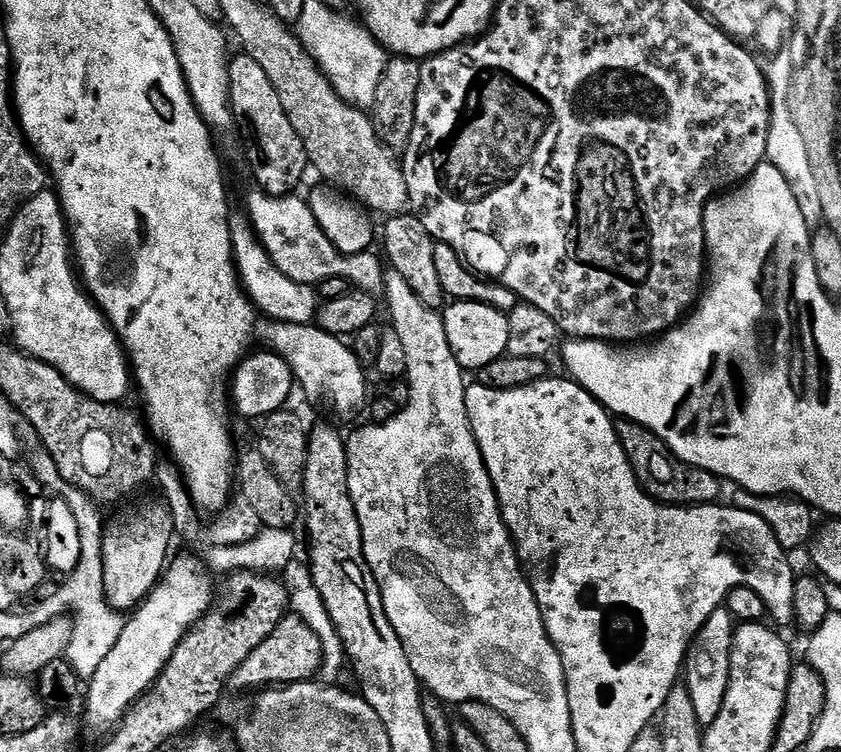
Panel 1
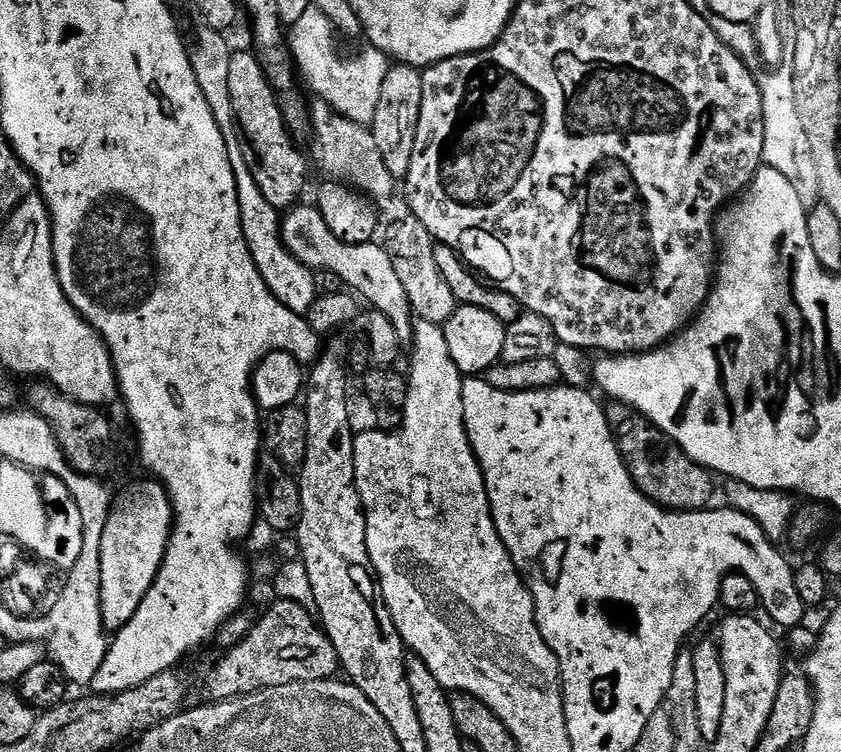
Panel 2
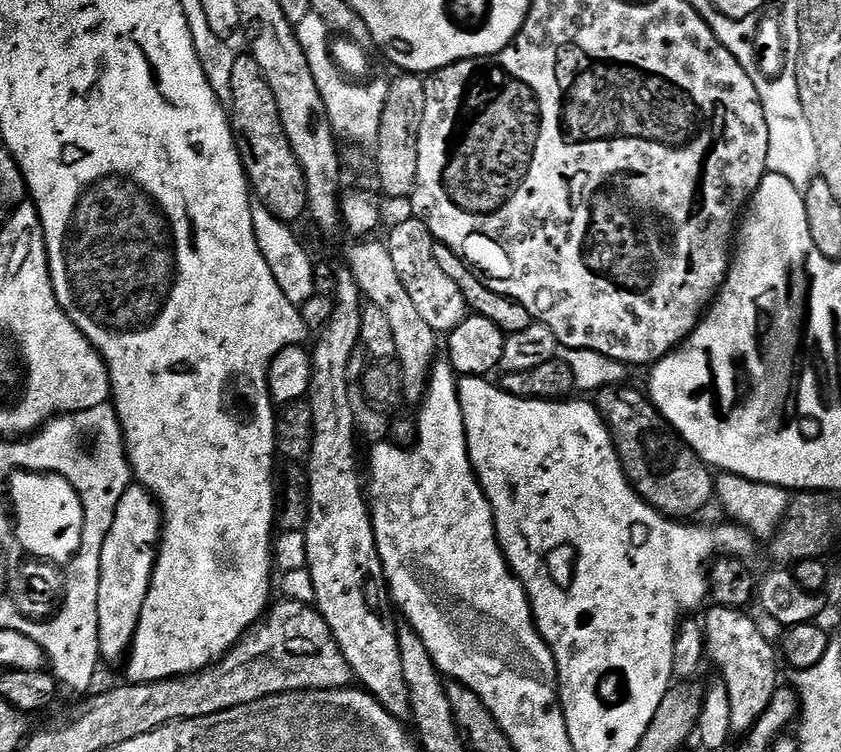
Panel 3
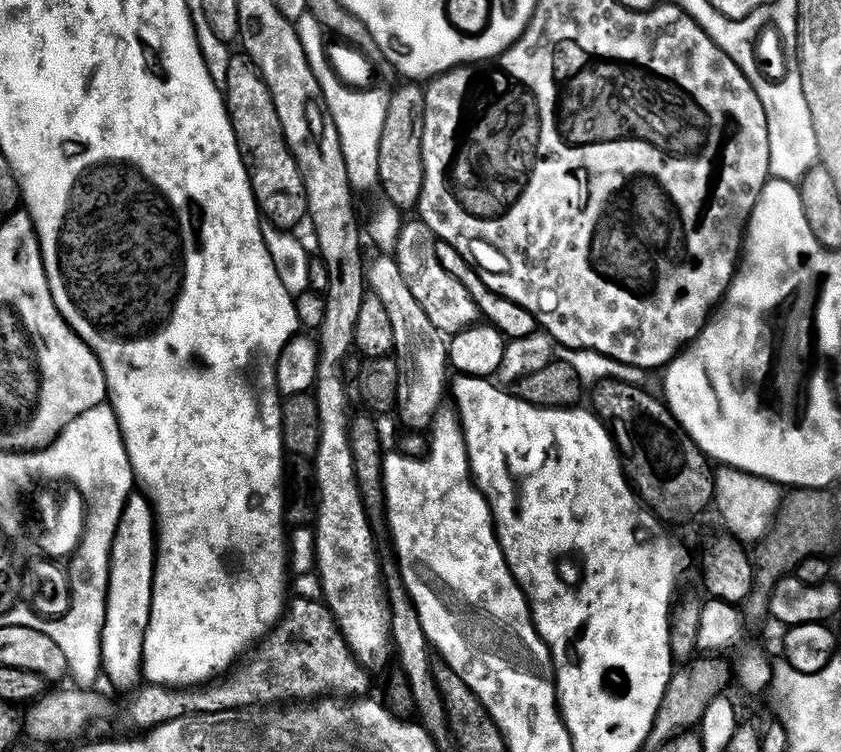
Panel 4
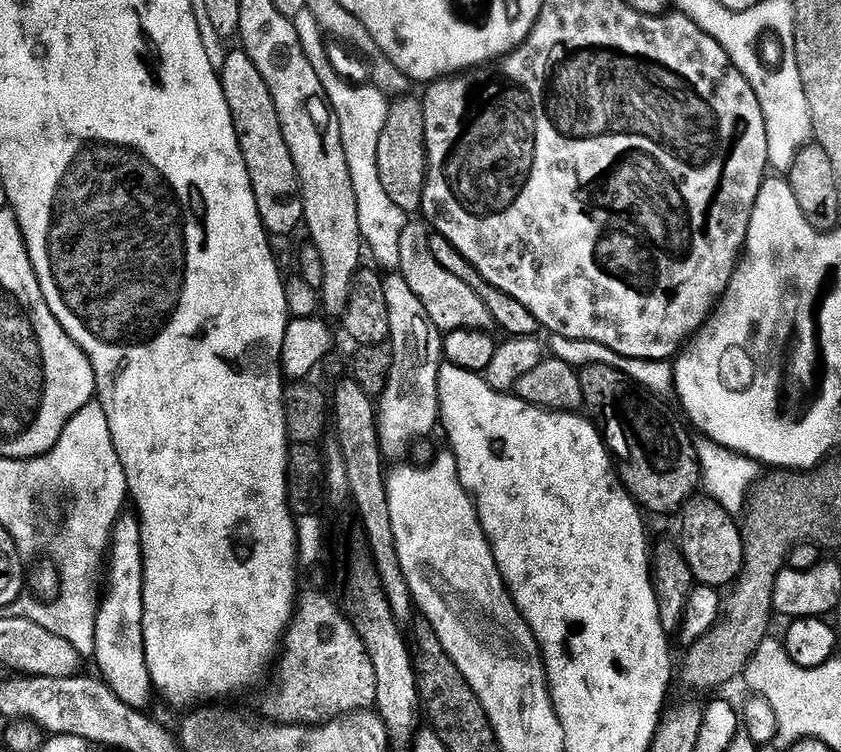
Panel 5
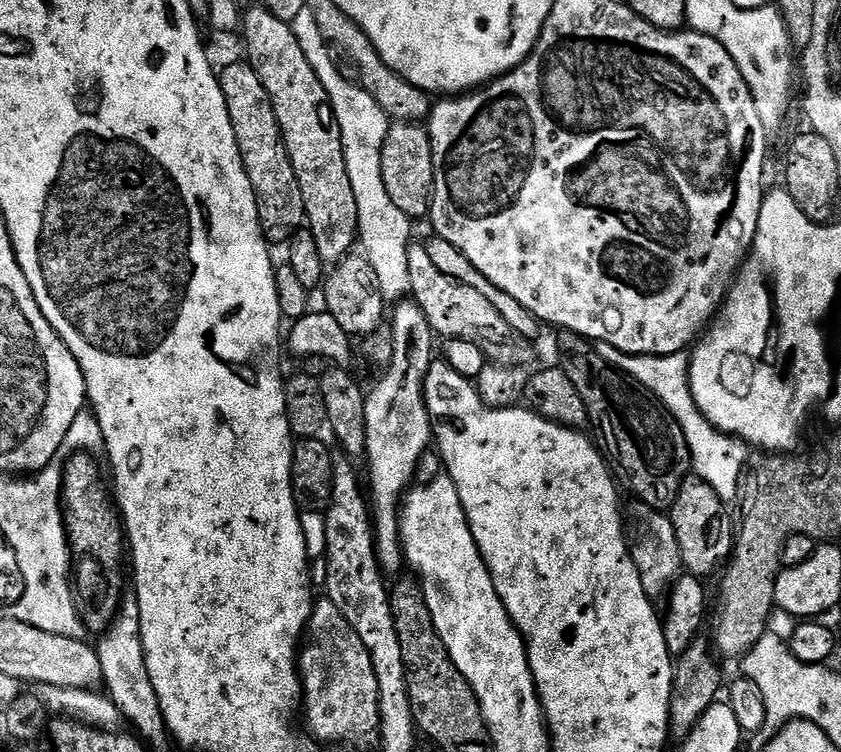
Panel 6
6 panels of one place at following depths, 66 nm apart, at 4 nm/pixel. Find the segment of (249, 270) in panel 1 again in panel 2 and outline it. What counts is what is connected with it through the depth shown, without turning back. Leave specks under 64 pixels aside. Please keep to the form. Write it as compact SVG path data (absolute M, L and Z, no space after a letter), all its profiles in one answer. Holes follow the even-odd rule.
M201 25L198 30L196 42L195 44L193 42L189 53L191 66L206 96L206 102L211 106L215 121L218 122L218 128L224 135L228 156L232 159L233 170L236 171L238 206L248 249L272 295L279 298L290 310L306 314L318 295L314 286L313 269L304 265L284 244L281 213L274 206L270 206L266 198L262 198L262 190L258 190L258 182L254 182L250 170L244 166L242 150L236 137L236 123L233 122L233 106L230 105L229 74L232 46L229 46L226 40L228 38L223 33L213 28Z

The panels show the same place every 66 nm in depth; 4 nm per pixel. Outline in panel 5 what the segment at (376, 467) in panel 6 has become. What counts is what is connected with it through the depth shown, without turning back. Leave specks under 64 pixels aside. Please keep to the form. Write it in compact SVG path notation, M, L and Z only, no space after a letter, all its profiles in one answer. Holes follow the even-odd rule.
M389 275L384 280L386 306L390 314L390 349L392 353L392 373L388 377L388 388L378 400L378 427L380 448L383 459L400 460L412 444L423 436L437 431L440 424L440 395L438 378L444 354L442 333L428 320L422 302L410 290L404 277Z

